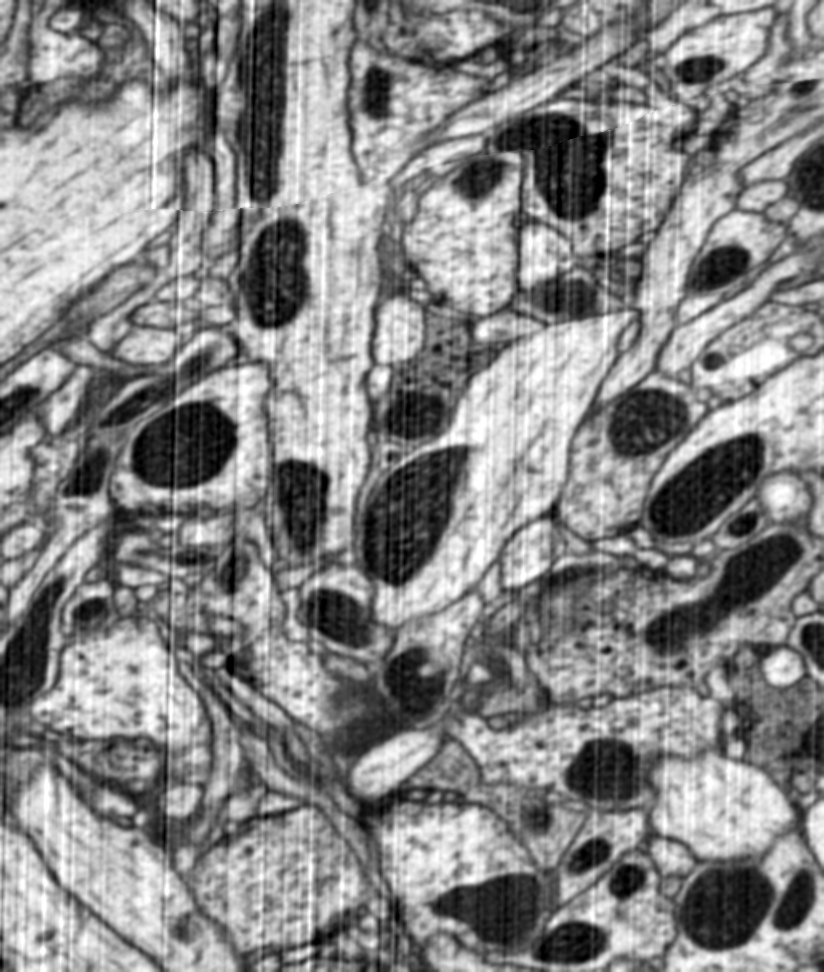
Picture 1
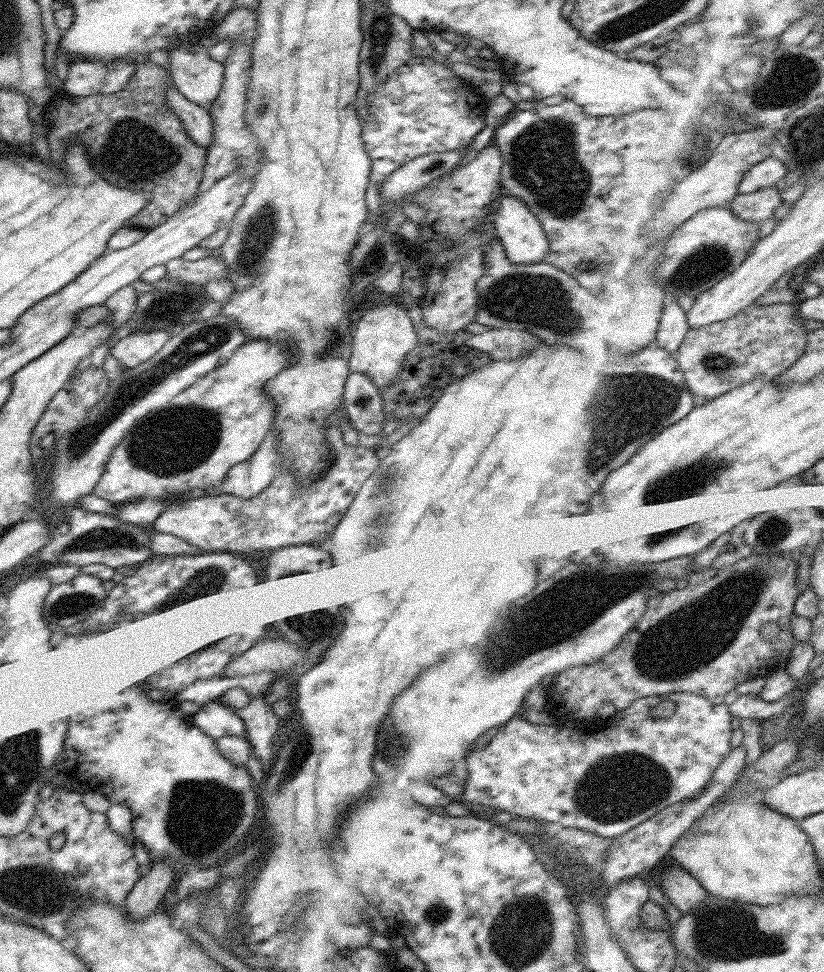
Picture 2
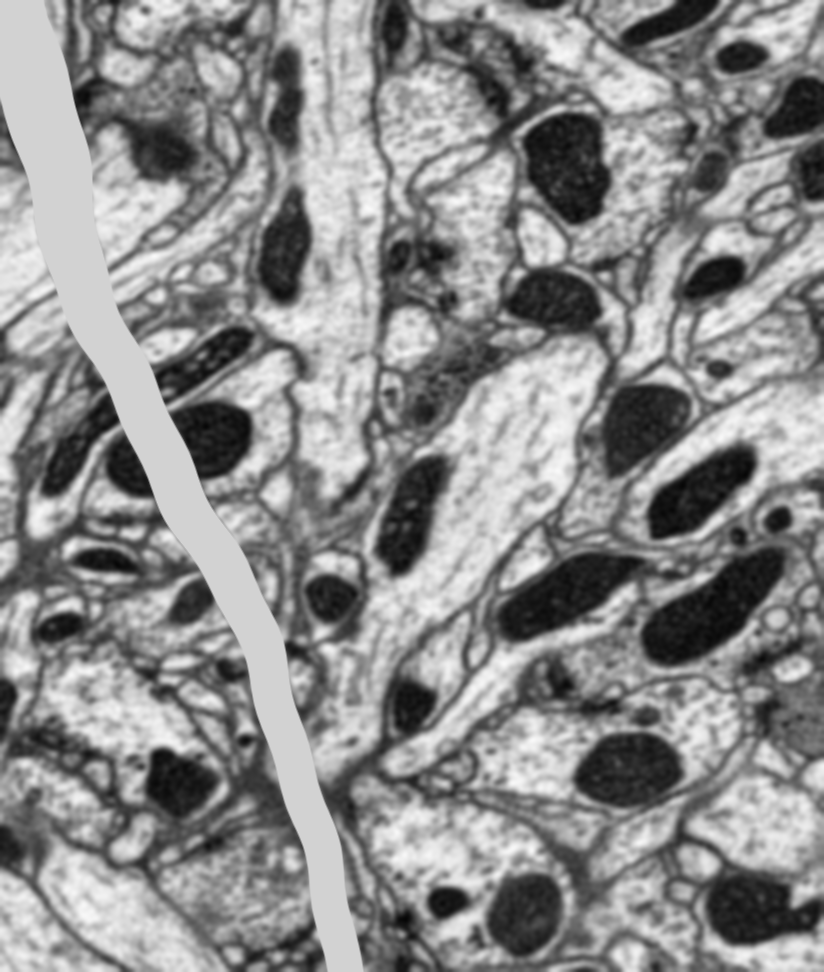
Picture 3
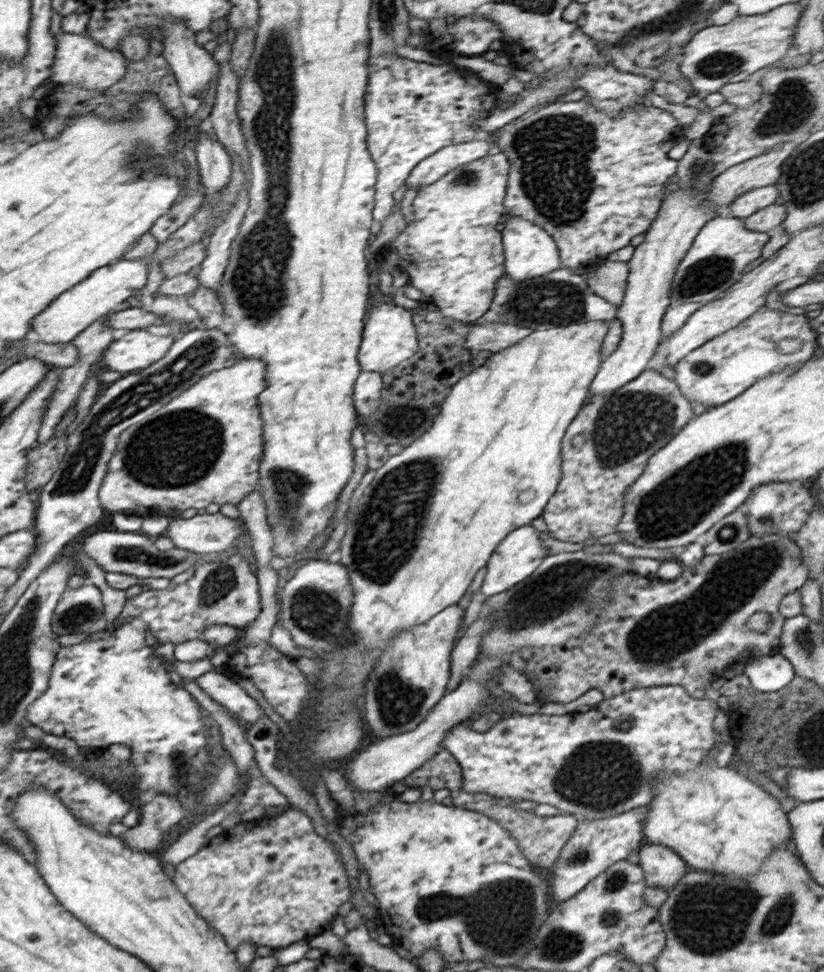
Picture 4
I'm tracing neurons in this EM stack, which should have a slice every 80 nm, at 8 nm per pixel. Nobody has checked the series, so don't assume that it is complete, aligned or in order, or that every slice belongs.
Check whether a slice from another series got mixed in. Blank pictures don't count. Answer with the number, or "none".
none

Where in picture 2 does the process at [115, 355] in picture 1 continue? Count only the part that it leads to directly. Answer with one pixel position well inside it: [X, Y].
[136, 349]

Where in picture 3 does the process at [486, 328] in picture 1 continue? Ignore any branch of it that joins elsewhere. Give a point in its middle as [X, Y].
[517, 339]

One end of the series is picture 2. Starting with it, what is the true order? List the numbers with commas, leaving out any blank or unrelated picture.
2, 3, 4, 1

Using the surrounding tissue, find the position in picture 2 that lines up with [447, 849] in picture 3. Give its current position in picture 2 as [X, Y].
[440, 861]

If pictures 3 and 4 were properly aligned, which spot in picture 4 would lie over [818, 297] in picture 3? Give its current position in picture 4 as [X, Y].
[808, 301]

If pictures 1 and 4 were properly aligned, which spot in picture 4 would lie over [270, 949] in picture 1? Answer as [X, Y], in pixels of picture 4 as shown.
[256, 951]

